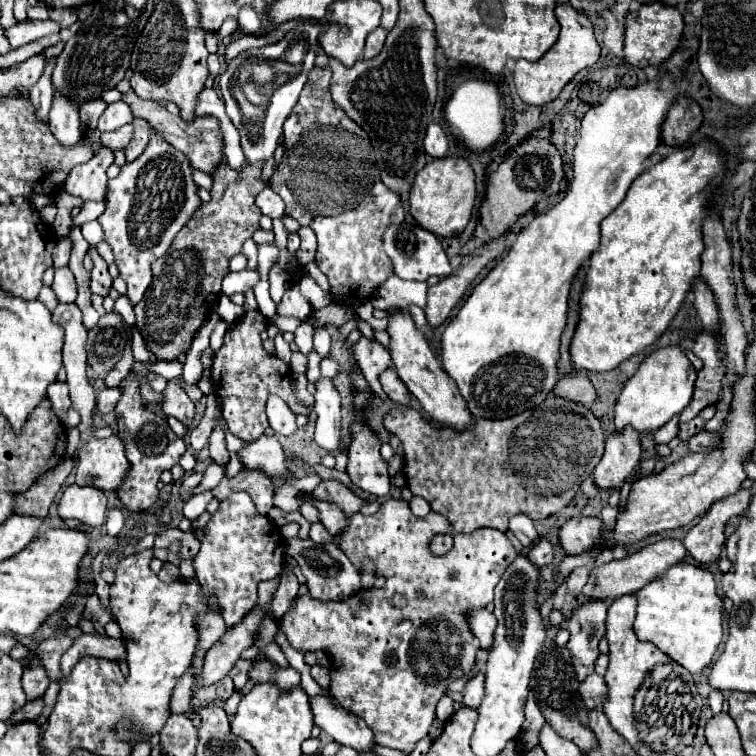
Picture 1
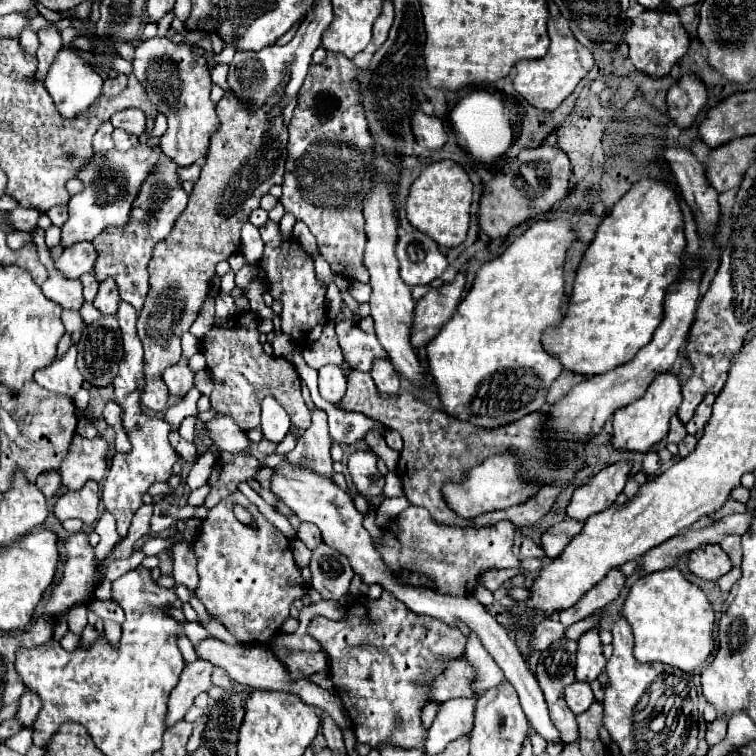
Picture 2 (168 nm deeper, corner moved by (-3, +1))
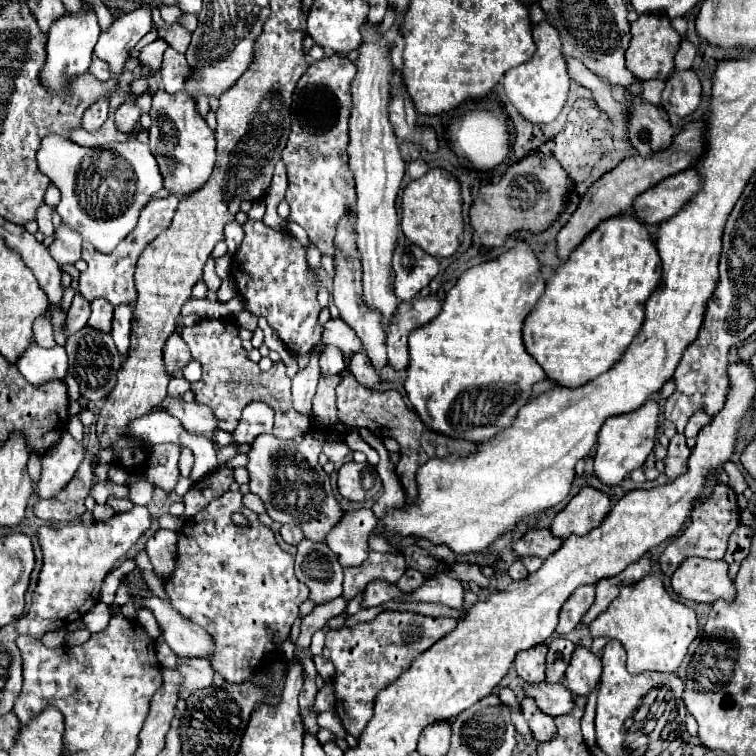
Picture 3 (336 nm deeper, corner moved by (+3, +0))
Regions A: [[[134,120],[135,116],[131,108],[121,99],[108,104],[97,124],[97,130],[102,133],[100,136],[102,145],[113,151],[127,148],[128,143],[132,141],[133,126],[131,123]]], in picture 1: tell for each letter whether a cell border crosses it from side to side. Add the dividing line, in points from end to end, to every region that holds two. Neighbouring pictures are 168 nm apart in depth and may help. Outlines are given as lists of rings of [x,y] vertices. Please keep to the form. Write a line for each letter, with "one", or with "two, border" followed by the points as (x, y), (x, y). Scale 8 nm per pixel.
A: two, border (130, 124), (125, 123), (116, 129), (102, 133)

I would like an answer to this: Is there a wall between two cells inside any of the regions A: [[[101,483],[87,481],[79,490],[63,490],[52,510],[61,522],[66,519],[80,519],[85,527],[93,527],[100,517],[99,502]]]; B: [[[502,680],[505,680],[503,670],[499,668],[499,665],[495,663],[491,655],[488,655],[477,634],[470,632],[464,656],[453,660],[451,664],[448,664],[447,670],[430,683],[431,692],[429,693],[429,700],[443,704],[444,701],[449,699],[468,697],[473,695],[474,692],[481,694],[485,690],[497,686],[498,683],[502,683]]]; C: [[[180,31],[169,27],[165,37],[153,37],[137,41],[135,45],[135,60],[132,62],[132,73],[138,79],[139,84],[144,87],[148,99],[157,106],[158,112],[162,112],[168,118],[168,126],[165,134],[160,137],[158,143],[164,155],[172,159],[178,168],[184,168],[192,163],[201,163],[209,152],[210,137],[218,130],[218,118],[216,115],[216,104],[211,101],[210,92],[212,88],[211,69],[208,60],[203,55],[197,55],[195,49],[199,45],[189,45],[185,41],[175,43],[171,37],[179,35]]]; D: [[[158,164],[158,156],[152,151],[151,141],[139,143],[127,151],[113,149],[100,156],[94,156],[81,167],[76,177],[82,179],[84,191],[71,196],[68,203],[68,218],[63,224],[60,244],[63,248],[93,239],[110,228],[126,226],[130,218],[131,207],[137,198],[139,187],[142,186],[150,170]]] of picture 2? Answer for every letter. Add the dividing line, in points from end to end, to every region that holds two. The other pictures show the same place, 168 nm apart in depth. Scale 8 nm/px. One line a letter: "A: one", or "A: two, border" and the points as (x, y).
A: one
B: two, border (464, 656), (473, 672), (469, 683), (474, 691)
C: one
D: one

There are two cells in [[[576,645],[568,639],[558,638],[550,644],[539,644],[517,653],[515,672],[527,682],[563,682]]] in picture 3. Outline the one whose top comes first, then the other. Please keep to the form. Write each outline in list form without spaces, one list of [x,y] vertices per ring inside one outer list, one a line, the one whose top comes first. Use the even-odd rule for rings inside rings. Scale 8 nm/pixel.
[[[558,638],[548,644],[546,653],[546,681],[563,682],[576,645],[568,639]]]
[[[539,644],[529,650],[522,650],[517,653],[515,661],[515,672],[527,682],[546,681],[546,653],[548,645]]]

